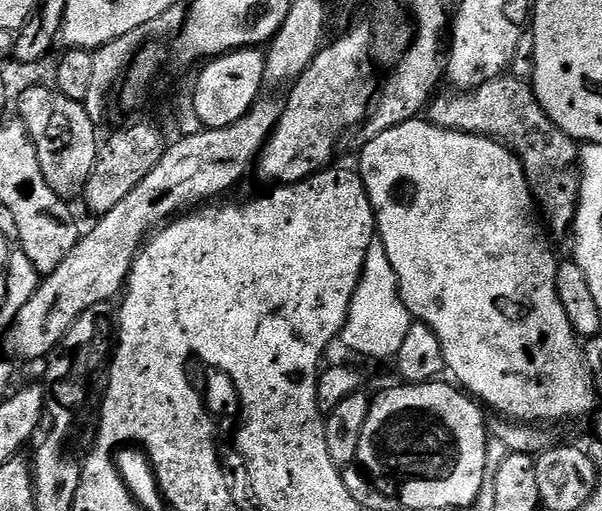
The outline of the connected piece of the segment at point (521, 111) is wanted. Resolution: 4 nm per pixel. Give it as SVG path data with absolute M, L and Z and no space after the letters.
M505 74L486 82L481 88L473 88L471 92L457 91L452 95L456 96L437 95L426 109L427 119L440 128L488 136L506 145L522 162L528 188L542 213L547 231L553 237L564 236L567 232L569 235L576 222L576 207L580 204L580 148L577 141L567 136L544 113L531 83Z

